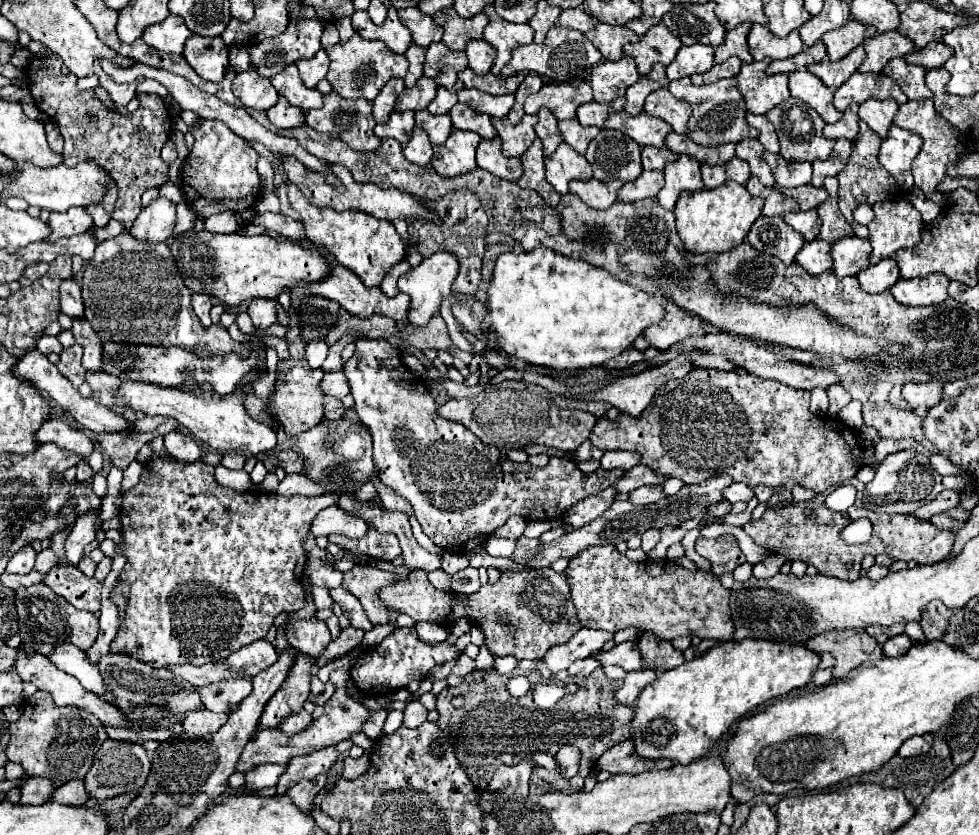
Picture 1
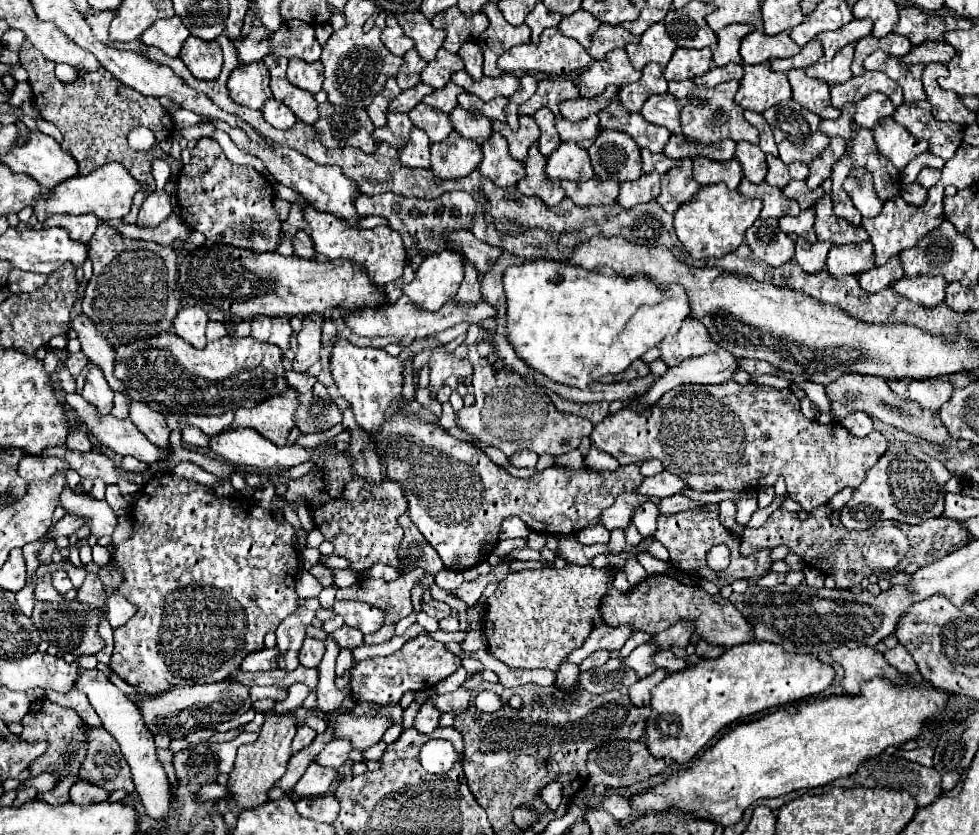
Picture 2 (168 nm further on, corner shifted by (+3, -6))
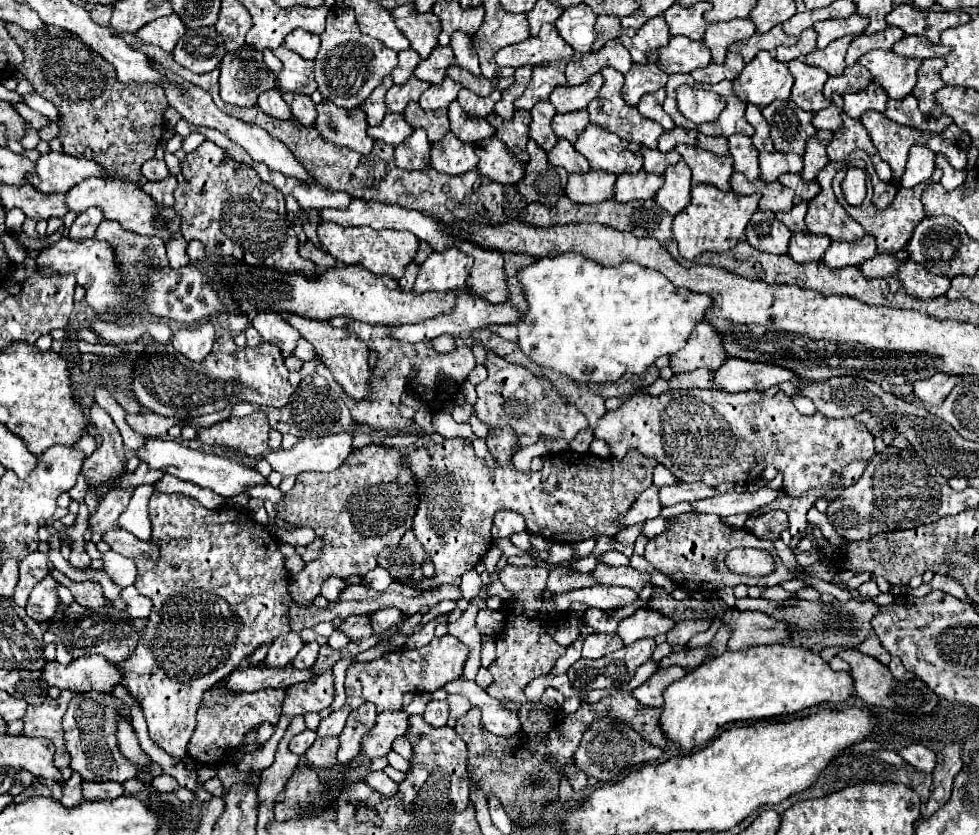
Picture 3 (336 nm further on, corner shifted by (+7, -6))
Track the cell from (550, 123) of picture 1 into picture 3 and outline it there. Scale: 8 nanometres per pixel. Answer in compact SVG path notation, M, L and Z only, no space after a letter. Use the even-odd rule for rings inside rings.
M541 102L531 110L531 126L529 126L529 136L545 150L549 152L555 142L557 136L551 128L551 120L555 116L555 108L551 102Z

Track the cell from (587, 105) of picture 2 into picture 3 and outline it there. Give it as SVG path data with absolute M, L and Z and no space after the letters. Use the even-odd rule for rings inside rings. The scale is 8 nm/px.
M593 74L585 84L579 86L557 86L551 92L551 102L557 108L559 114L565 112L573 112L573 110L581 110L585 108L601 90L603 84L603 76L601 74Z

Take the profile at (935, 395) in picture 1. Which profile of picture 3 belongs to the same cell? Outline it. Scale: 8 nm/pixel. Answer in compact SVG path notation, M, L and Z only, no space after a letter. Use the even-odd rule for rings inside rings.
M937 372L935 376L927 378L927 380L919 380L915 382L915 396L921 398L923 402L931 404L931 406L941 406L943 400L949 396L949 392L953 390L953 386L961 380L961 376L949 376L943 372Z

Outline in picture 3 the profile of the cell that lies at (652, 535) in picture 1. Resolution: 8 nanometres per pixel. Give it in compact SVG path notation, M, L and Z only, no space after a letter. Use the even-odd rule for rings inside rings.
M659 516L659 518L655 518L655 520L649 520L649 522L645 522L643 534L645 534L645 536L649 536L649 538L653 538L653 536L659 536L659 534L663 534L663 532L667 530L667 526L669 526L667 518Z

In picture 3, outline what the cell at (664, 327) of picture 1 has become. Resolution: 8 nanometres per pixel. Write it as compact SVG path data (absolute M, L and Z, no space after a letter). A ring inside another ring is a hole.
M701 322L697 324L685 348L671 356L671 370L675 374L691 372L697 368L719 370L725 360L727 360L727 354L725 354L721 336L711 324Z

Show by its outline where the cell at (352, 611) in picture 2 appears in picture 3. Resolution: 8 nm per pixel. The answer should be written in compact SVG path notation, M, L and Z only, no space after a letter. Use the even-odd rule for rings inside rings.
M383 608L381 612L373 612L373 630L375 634L383 634L389 626L401 624L403 612L397 608Z

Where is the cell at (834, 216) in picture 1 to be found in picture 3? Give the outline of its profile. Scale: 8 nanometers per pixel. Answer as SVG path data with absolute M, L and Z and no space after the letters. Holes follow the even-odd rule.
M829 162L825 166L825 170L819 172L817 182L821 186L821 192L809 202L805 224L811 232L827 234L831 240L853 242L853 240L859 240L865 234L865 230L861 228L861 224L857 224L853 218L849 218L849 214L837 202L837 198L831 190L831 180L837 172L837 166L839 166L839 162Z

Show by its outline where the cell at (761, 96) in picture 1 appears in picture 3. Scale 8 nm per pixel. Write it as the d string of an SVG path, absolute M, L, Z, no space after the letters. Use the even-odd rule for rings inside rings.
M761 50L747 68L733 80L733 90L741 100L769 106L773 100L789 100L793 76L787 64L779 62L771 52Z

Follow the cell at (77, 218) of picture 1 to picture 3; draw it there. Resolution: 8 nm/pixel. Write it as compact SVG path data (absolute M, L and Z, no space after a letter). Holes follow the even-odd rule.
M89 208L89 210L81 212L77 216L77 220L73 222L73 226L69 228L69 238L75 242L83 242L83 240L93 238L101 220L105 220L105 216L99 208Z

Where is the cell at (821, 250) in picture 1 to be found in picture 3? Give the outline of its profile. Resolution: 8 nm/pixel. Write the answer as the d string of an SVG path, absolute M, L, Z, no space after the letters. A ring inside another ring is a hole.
M795 232L791 236L791 242L789 242L789 256L797 264L817 262L823 258L829 244L831 244L829 236L813 234L813 232Z

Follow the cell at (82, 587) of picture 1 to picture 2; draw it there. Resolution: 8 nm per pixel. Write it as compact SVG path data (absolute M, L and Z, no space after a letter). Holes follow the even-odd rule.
M45 574L37 586L35 586L35 600L47 600L47 602L63 602L63 594L59 594L51 584L51 574Z

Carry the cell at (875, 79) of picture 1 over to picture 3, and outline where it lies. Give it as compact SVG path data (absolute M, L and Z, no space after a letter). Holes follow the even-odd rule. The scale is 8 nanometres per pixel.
M861 64L847 66L845 72L837 78L829 78L823 86L823 94L831 98L833 92L845 94L845 92L857 92L861 88L867 88L873 82L873 76L869 76L869 70L863 68Z

